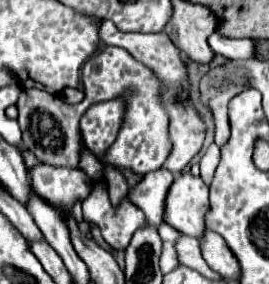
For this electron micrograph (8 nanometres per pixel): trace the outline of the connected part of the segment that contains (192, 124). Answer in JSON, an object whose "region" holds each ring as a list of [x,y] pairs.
{"region":[[[102,20],[98,24],[98,34],[100,40],[108,46],[122,46],[126,48],[138,62],[146,64],[154,76],[160,80],[160,100],[162,106],[168,112],[170,124],[168,124],[168,136],[170,136],[170,144],[172,150],[164,162],[164,168],[170,170],[172,174],[182,172],[190,160],[202,150],[204,144],[204,136],[206,136],[206,122],[202,118],[202,114],[196,110],[196,106],[190,100],[190,80],[188,80],[188,66],[180,56],[180,50],[170,44],[166,34],[140,34],[140,32],[120,32],[110,20]]]}

